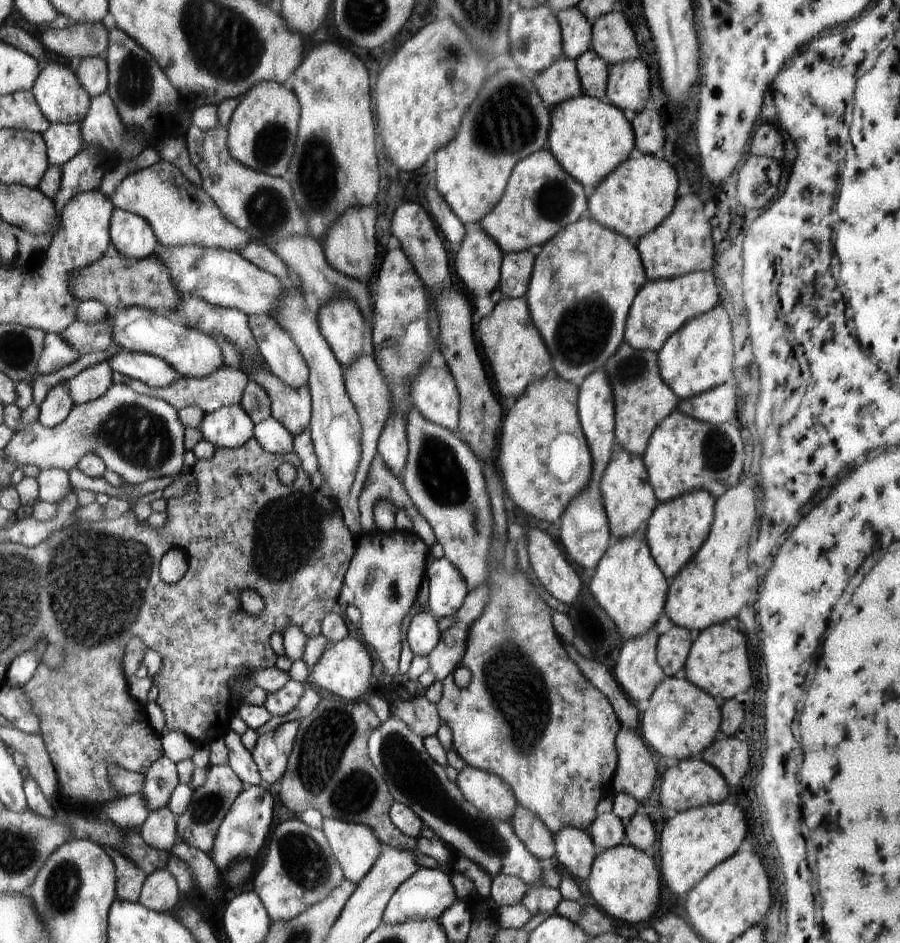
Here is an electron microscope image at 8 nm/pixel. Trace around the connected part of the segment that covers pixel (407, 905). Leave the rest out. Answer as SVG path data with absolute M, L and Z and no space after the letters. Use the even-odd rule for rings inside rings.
M422 867L412 878L408 878L402 886L396 888L396 892L384 909L381 922L384 924L404 924L410 920L418 920L418 922L422 922L422 920L436 921L442 912L446 908L450 908L452 903L456 901L456 893L451 882L451 872Z

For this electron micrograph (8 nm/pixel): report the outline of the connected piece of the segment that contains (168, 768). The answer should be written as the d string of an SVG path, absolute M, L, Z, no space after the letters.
M163 754L158 760L152 763L150 770L144 773L144 784L142 790L140 790L140 794L142 794L144 800L146 800L148 812L156 812L156 810L167 806L170 796L172 796L172 792L174 792L174 788L178 786L178 783L180 783L180 780L176 764Z

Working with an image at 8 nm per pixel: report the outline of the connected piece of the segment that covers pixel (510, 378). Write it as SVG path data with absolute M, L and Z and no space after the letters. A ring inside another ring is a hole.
M526 297L500 298L492 314L480 320L480 342L486 354L496 384L504 396L518 396L534 380L546 376L553 368L550 353L530 318Z

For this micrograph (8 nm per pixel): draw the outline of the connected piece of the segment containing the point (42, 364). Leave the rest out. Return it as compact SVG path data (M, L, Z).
M46 333L44 336L44 350L38 360L37 372L42 376L61 373L64 366L70 366L79 358L78 352L74 352L57 334Z

